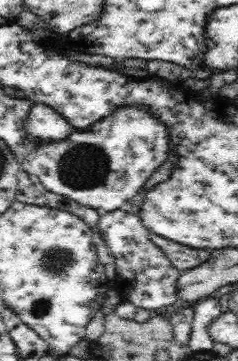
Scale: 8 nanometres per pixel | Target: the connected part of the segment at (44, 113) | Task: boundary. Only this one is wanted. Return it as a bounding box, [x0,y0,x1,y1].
[26,103,74,141]

